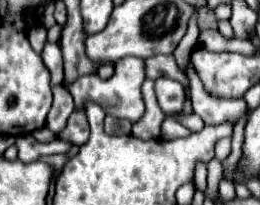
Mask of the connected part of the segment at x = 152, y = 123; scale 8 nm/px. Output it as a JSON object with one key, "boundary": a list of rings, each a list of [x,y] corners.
{"boundary":[[[146,79],[142,83],[142,93],[144,93],[144,103],[146,103],[146,113],[138,123],[132,125],[132,135],[138,139],[158,139],[166,113],[160,111],[160,105],[156,103],[152,79]]]}

